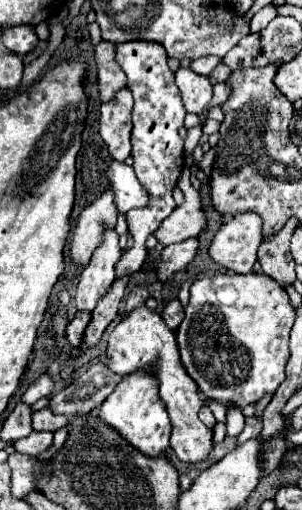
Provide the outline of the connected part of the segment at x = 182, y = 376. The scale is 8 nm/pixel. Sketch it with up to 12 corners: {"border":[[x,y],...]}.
{"border":[[132,310],[110,334],[106,366],[156,370],[170,446],[182,462],[212,452],[202,400],[156,310]]}

